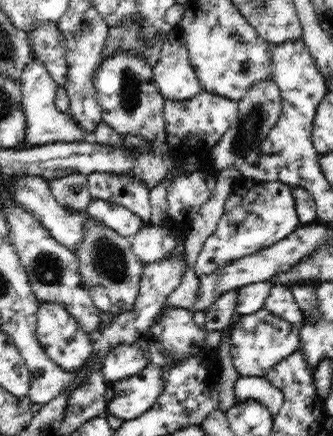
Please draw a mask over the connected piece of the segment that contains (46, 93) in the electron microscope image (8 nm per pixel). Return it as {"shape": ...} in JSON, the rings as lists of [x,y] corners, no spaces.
{"shape":[[[32,55],[32,59],[25,65],[18,82],[21,88],[21,107],[26,116],[25,147],[74,143],[74,141],[82,143],[88,138],[86,132],[73,121],[69,113],[61,112],[55,106],[59,85],[52,79],[40,59]]]}

